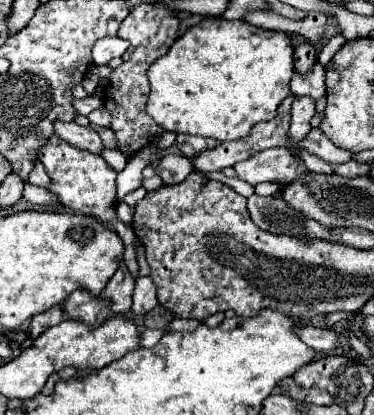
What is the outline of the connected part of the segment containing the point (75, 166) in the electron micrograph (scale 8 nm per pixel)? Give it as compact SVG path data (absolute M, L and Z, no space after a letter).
M51 135L37 151L37 159L43 163L45 167L45 173L49 175L51 179L51 185L49 185L49 191L53 195L57 195L57 201L77 213L83 213L83 215L89 215L89 217L97 217L99 221L105 221L109 223L123 239L125 243L125 265L127 269L131 271L131 277L133 279L139 279L139 267L137 267L137 253L135 253L135 247L133 247L133 239L135 239L135 233L131 229L130 224L126 224L123 221L117 219L117 213L115 213L115 205L117 205L117 187L115 187L115 177L117 173L111 171L107 167L107 163L103 161L101 155L93 155L89 151L83 151L83 149L77 149L69 143L65 143L63 139L59 139L57 135Z

